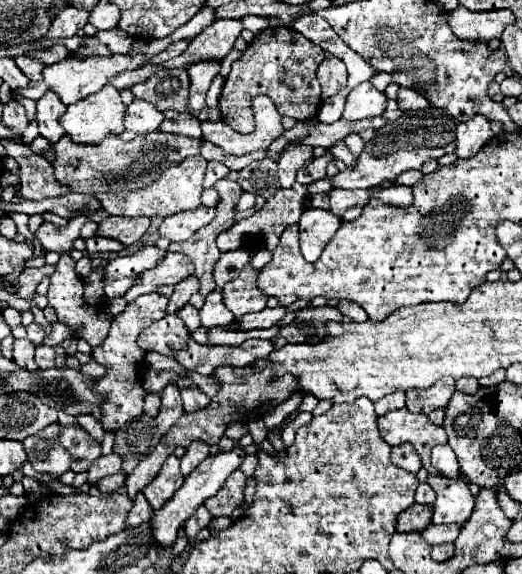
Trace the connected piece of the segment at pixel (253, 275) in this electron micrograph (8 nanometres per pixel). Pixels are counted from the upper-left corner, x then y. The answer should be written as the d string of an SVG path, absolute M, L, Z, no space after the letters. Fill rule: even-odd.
M246 265L236 279L232 279L224 285L222 301L236 317L242 317L242 315L254 313L254 311L262 311L266 307L268 295L264 295L256 287L258 273L260 271L256 271L252 265Z

